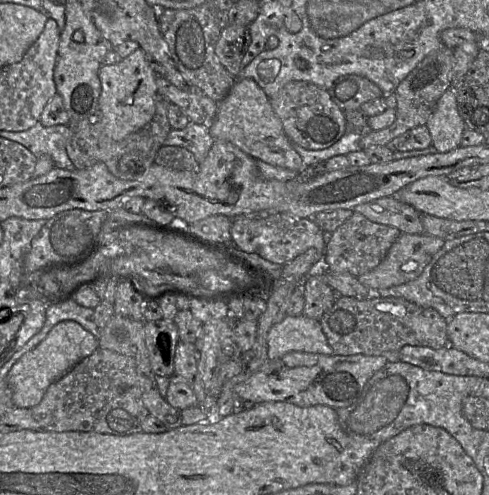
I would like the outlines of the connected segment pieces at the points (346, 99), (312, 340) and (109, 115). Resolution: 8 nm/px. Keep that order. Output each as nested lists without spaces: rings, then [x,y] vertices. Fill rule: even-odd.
[[[356,74],[339,77],[327,91],[342,111],[359,110],[363,103],[384,96],[375,83]]]
[[[303,314],[286,316],[273,325],[267,335],[267,355],[269,360],[281,358],[289,352],[305,352],[331,356],[329,346],[318,320]]]
[[[141,48],[118,63],[102,65],[98,75],[101,83],[98,111],[103,117],[103,128],[111,139],[121,141],[151,121],[155,114],[156,79],[159,75]]]

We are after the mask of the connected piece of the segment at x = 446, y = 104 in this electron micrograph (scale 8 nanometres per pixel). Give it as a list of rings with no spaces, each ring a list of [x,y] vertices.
[[[452,88],[440,96],[425,126],[431,135],[431,145],[438,153],[446,153],[460,146],[465,125]]]

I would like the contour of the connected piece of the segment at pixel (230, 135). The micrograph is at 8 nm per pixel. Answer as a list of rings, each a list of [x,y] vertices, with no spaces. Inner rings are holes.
[[[251,78],[235,80],[227,95],[218,103],[216,115],[208,127],[215,141],[230,142],[255,160],[292,171],[300,171],[304,167],[300,155],[292,148],[292,142],[284,133],[269,97]]]

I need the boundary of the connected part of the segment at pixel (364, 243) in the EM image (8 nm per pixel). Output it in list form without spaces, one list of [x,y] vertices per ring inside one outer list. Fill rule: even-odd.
[[[353,211],[340,227],[327,235],[322,264],[325,271],[348,273],[359,277],[380,264],[392,244],[400,237],[401,232],[395,227],[372,222]]]

